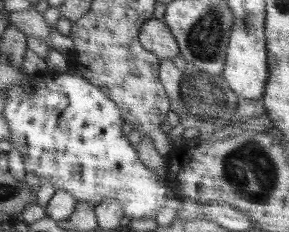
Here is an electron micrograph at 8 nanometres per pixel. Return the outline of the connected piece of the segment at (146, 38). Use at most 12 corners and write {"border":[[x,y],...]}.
{"border":[[154,16],[142,24],[140,43],[160,60],[180,54],[170,28]]}

